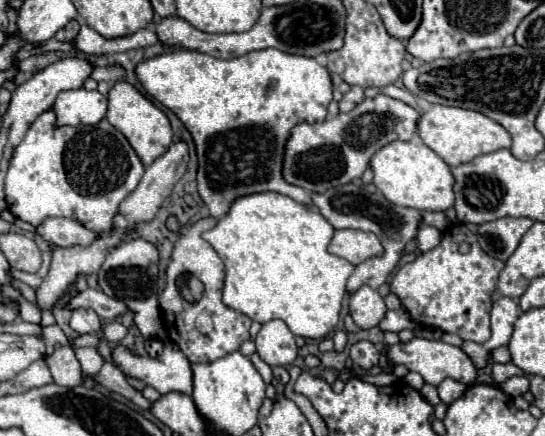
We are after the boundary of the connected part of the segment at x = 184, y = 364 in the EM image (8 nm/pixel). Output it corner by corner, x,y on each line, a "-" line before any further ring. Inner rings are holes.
172,341
164,345
164,351
158,359
136,357
124,347
114,349
112,357
126,375
142,379
162,395
172,391
192,395
192,365
180,347

